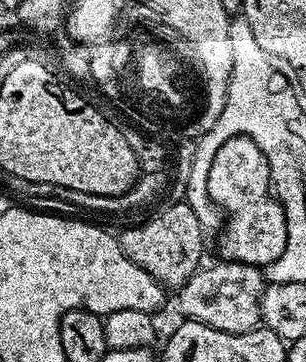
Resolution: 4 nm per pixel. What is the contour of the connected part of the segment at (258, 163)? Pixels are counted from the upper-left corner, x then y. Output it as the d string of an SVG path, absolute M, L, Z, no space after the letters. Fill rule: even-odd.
M237 135L224 141L224 145L216 149L216 157L212 157L212 165L208 169L206 178L206 191L211 201L224 212L224 222L217 236L223 260L231 263L251 263L253 267L262 269L282 256L288 241L286 214L281 203L272 194L270 166L264 153L256 145L256 141L252 141L248 135Z

